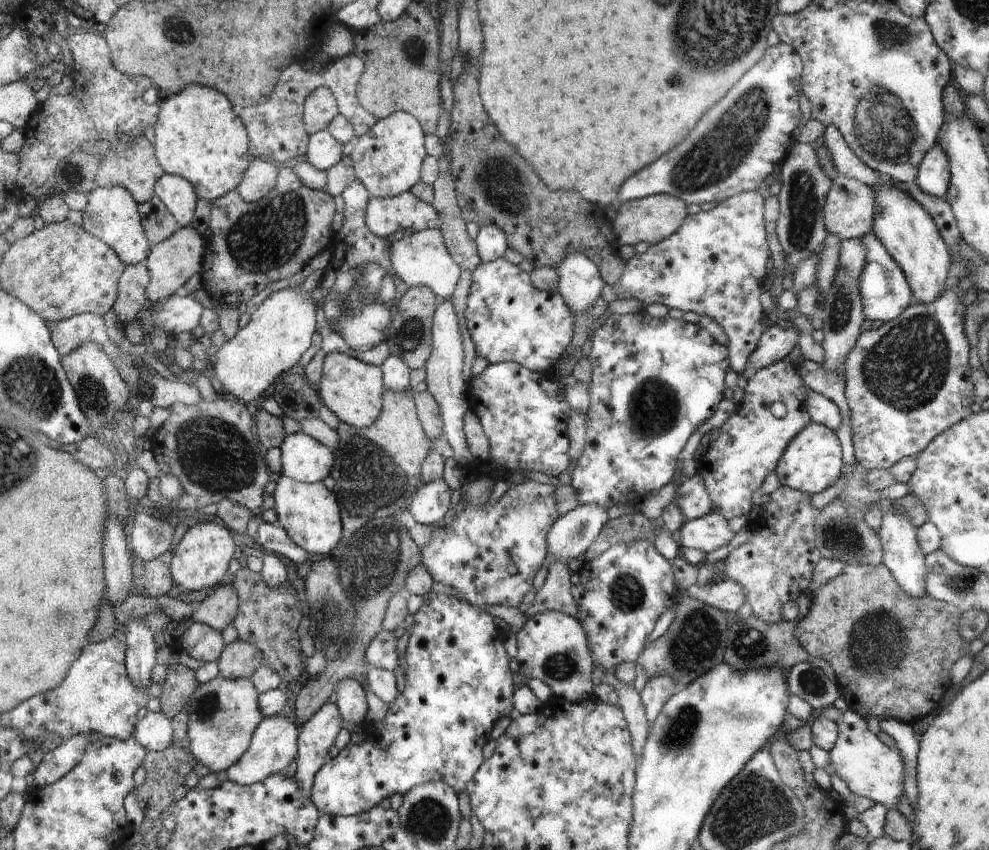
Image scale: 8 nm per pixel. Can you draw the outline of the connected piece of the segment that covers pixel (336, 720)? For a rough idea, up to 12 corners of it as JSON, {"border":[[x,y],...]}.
{"border":[[334,703],[299,724],[293,780],[308,796],[336,734],[345,726]]}

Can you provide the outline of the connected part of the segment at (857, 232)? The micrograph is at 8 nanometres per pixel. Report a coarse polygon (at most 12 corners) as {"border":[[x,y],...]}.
{"border":[[839,175],[823,218],[828,234],[860,239],[875,227],[875,190]]}

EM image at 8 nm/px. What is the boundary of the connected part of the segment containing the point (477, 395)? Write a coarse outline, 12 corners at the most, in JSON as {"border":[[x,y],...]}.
{"border":[[511,361],[467,384],[491,458],[515,474],[571,464],[558,380]]}

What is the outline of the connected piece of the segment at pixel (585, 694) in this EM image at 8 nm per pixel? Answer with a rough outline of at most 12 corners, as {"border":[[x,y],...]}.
{"border":[[547,611],[517,633],[518,681],[594,697],[583,626]]}

